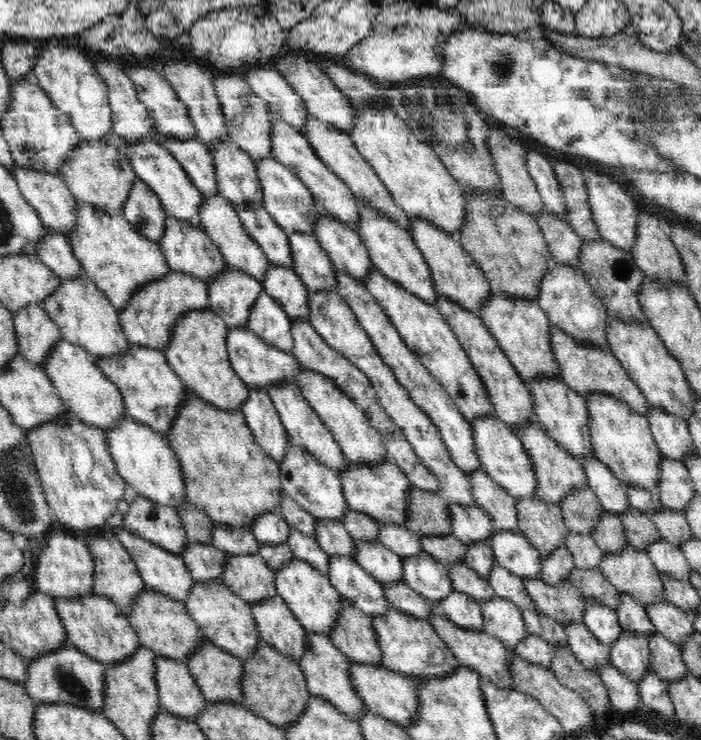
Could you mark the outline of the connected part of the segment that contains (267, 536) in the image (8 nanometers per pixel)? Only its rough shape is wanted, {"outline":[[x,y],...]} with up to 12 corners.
{"outline":[[280,512],[262,514],[251,531],[260,544],[287,544],[291,527]]}

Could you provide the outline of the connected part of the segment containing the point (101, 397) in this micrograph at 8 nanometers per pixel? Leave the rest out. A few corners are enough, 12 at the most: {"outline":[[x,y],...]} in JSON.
{"outline":[[52,346],[46,369],[84,424],[108,430],[126,413],[120,389],[81,346]]}

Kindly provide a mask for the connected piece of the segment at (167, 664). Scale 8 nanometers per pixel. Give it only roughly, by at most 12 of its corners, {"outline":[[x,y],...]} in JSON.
{"outline":[[156,653],[163,710],[193,720],[208,704],[188,665]]}

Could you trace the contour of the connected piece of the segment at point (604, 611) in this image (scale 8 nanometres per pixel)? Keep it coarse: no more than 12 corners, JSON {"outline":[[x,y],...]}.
{"outline":[[586,599],[583,620],[612,646],[623,630],[615,610]]}

